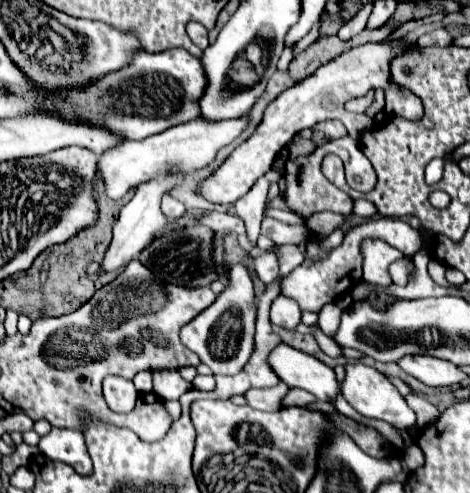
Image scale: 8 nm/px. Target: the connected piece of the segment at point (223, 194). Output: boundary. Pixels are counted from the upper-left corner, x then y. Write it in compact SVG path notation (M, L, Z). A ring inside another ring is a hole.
M391 38L391 40L383 40L383 42L375 42L375 44L371 42L371 44L355 46L347 52L343 52L341 56L337 56L335 60L323 64L313 76L287 88L267 106L263 120L257 126L257 130L253 132L253 136L249 136L243 144L239 144L209 178L201 180L197 186L197 192L213 204L233 204L235 200L245 196L249 192L249 188L271 168L275 156L279 154L279 150L283 146L287 146L287 142L292 139L293 135L305 128L313 128L317 122L323 122L323 120L338 119L342 121L348 134L353 139L359 140L364 132L373 128L374 118L366 113L356 114L346 111L345 102L351 98L363 96L363 88L371 90L371 88L381 86L385 92L385 102L387 102L387 116L401 116L405 120L417 122L419 118L423 118L423 104L421 104L419 96L415 96L411 90L395 84L391 80L391 72L389 72L391 60L411 52L413 48L419 48L419 44L409 42L405 38Z

